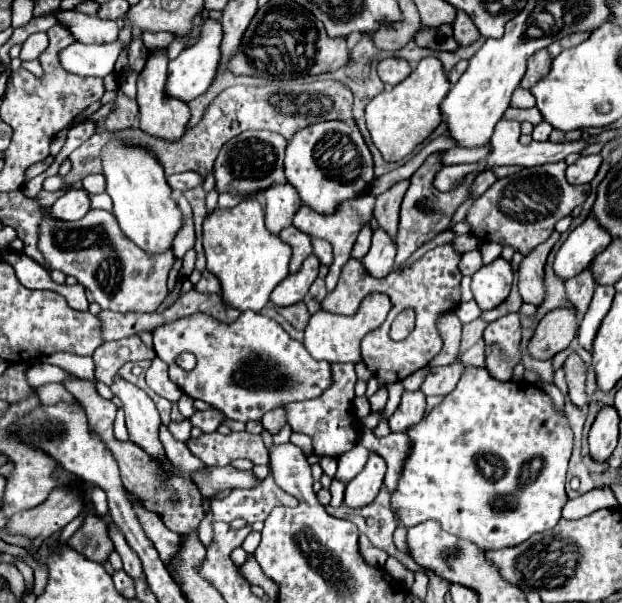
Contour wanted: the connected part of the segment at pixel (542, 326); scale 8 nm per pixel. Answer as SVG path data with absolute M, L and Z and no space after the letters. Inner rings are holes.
M554 309L544 315L538 323L534 337L530 339L528 351L536 359L552 359L558 351L566 349L578 331L578 317L574 309Z

